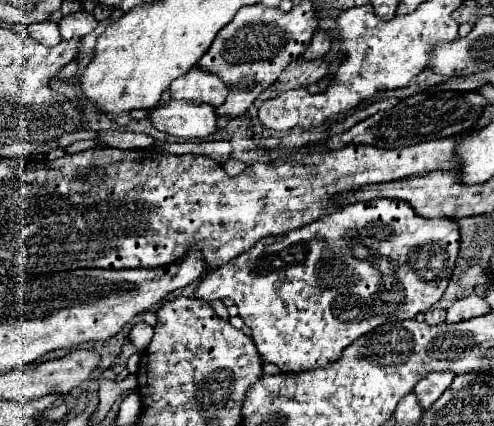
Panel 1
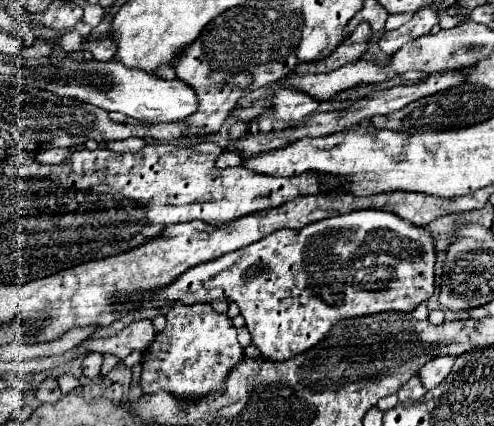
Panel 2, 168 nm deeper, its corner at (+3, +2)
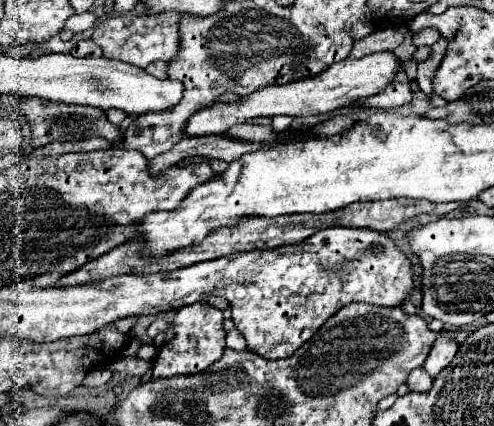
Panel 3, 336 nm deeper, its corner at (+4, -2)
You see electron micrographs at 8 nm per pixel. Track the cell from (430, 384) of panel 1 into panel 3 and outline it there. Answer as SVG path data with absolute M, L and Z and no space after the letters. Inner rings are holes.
M439 337L433 343L433 349L423 365L423 369L429 373L429 377L437 377L437 373L441 373L441 369L445 369L445 365L449 365L449 361L455 357L457 353L457 343L451 341L449 337Z

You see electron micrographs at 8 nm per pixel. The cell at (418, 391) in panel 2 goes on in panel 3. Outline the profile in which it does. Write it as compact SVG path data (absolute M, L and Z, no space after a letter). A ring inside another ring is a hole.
M417 367L411 371L409 379L407 379L407 387L409 391L417 391L417 393L425 393L429 387L433 385L433 379L425 373L423 367Z

